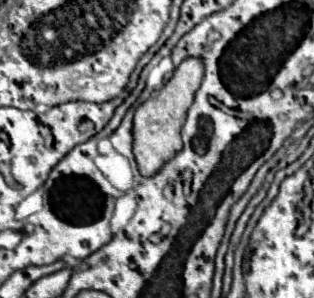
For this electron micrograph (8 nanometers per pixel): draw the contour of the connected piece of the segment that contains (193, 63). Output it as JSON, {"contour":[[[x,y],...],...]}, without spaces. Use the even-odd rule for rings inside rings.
{"contour":[[[186,58],[174,70],[174,76],[164,84],[164,88],[154,92],[144,104],[136,108],[134,126],[132,126],[132,136],[134,136],[132,152],[142,176],[156,174],[156,170],[160,170],[160,166],[168,162],[168,158],[172,158],[182,148],[180,128],[186,120],[186,110],[194,100],[194,94],[202,82],[202,76],[204,76],[202,62],[198,58]]]}

